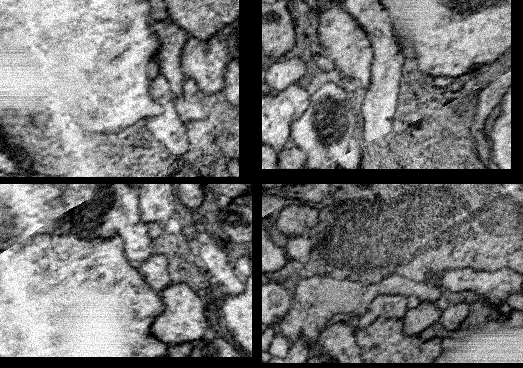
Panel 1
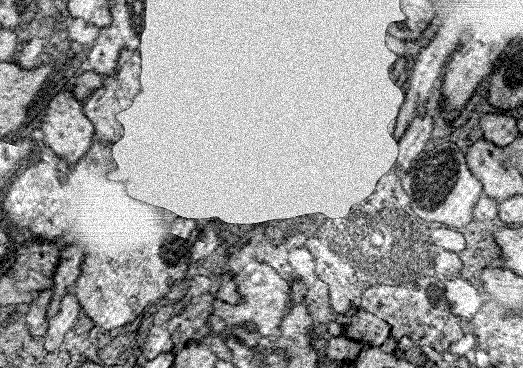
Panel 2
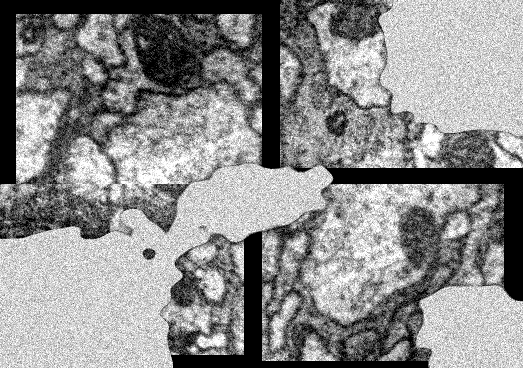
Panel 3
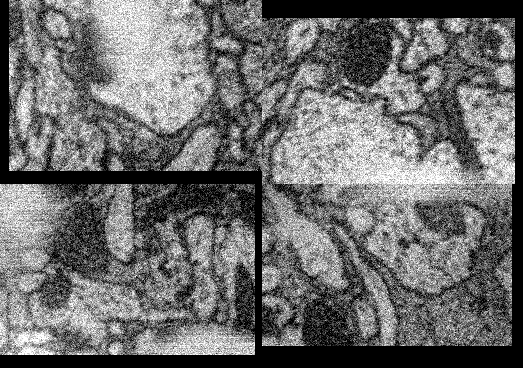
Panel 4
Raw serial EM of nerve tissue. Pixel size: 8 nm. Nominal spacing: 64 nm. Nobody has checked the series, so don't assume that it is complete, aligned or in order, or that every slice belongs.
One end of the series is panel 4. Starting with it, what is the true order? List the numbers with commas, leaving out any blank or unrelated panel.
4, 3, 2, 1

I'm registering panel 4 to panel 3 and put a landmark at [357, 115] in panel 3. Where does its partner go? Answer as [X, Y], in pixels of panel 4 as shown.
[440, 299]

